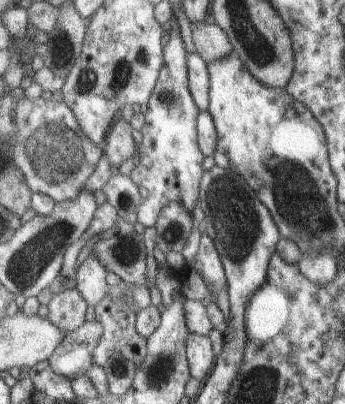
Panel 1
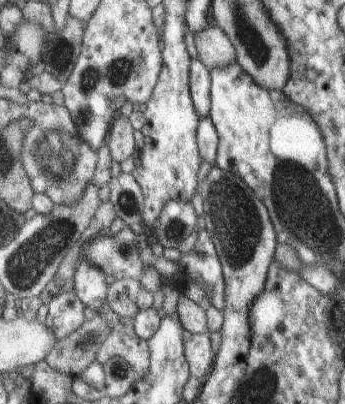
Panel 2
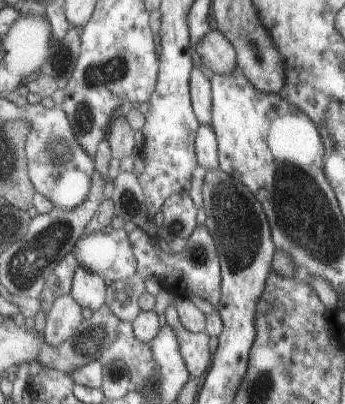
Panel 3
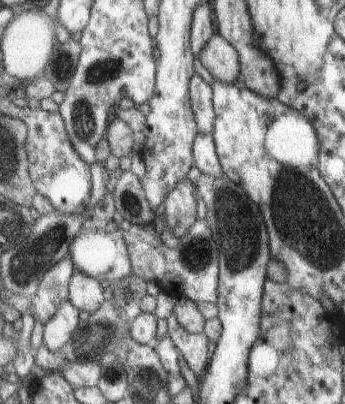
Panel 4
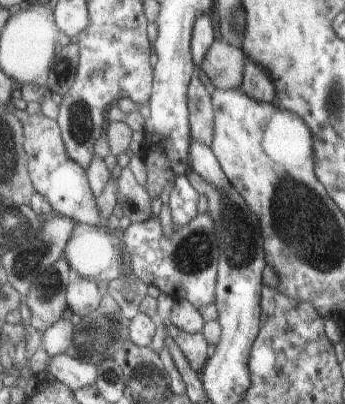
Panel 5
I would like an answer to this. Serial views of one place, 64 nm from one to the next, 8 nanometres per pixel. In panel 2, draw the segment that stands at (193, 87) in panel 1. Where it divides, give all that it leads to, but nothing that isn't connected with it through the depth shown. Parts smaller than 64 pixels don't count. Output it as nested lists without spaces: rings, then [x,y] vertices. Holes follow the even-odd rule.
[[[199,58],[189,64],[189,88],[199,118],[207,118],[211,112],[211,70]]]

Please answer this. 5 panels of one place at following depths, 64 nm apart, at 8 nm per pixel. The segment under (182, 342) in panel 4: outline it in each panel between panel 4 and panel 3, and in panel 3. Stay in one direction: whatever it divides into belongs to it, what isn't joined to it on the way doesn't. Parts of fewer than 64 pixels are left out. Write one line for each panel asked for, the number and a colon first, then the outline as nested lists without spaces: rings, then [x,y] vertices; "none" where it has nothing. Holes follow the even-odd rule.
3: [[[173,302],[167,306],[165,310],[165,318],[167,318],[167,326],[171,326],[177,334],[179,346],[181,346],[181,354],[185,358],[187,370],[191,372],[191,378],[203,378],[209,368],[211,368],[211,352],[209,352],[209,334],[193,334],[191,330],[187,330],[181,322],[179,322],[179,314],[173,306]]]

